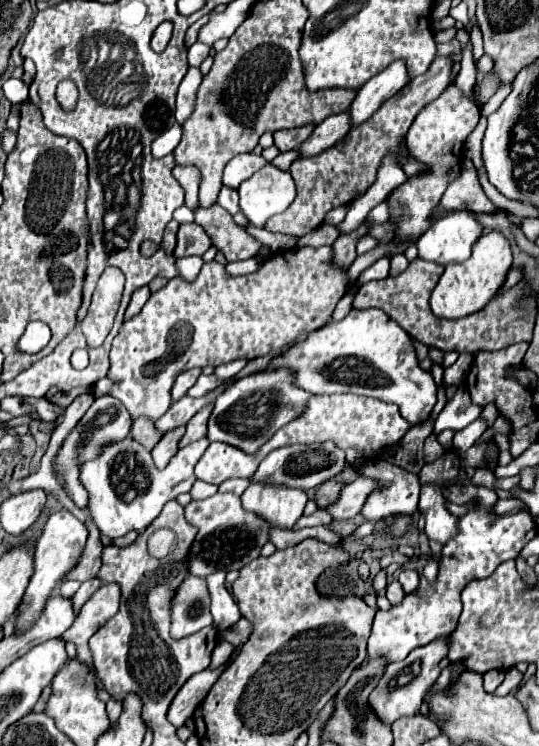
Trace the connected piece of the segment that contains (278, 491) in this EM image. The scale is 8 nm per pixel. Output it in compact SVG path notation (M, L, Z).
M254 482L242 494L242 506L250 512L262 514L274 528L292 528L302 516L308 496L300 488L288 488L282 484Z

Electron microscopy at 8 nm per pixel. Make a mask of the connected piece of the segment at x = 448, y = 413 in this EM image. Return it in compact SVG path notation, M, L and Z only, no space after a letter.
M458 388L456 396L444 406L444 410L440 412L438 420L434 422L434 428L432 428L432 434L440 434L442 430L446 428L452 428L452 430L462 430L466 428L468 424L472 424L478 416L480 416L482 408L480 406L474 406L470 402L470 396L464 388Z

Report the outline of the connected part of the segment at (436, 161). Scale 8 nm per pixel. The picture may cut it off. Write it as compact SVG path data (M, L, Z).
M450 84L436 100L432 100L424 110L418 112L414 118L410 130L408 130L408 150L410 154L424 164L432 166L430 174L420 174L410 178L406 184L396 188L388 196L388 210L390 210L390 222L398 224L398 238L416 238L424 234L424 230L434 224L430 220L430 214L434 212L436 204L440 202L440 196L444 194L448 182L458 174L460 162L464 160L464 142L468 134L474 130L478 124L480 110L470 98L454 84Z

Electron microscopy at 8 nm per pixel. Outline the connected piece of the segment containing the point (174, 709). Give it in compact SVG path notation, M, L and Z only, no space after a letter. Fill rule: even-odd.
M222 664L214 670L206 668L198 674L194 674L182 688L180 688L180 694L174 698L170 710L168 710L168 720L180 728L186 724L186 720L192 718L194 710L198 708L198 704L206 698L208 690L218 682L220 674L228 668L228 664Z

